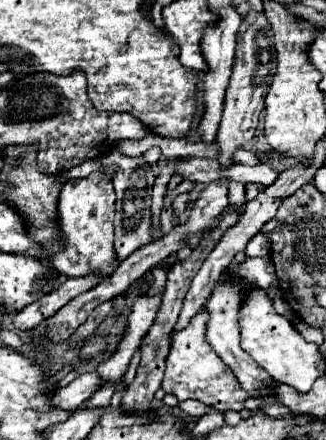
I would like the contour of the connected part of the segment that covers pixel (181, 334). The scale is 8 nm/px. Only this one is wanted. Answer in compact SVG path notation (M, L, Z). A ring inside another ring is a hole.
M202 307L202 311L198 311L198 315L188 323L188 327L184 327L182 331L174 331L170 355L166 359L162 389L170 395L176 395L178 401L196 399L222 413L234 409L246 419L252 415L242 407L242 403L248 399L248 393L240 387L238 379L234 379L234 373L222 363L222 359L216 355L210 343L206 343L206 319L208 319L206 307Z

